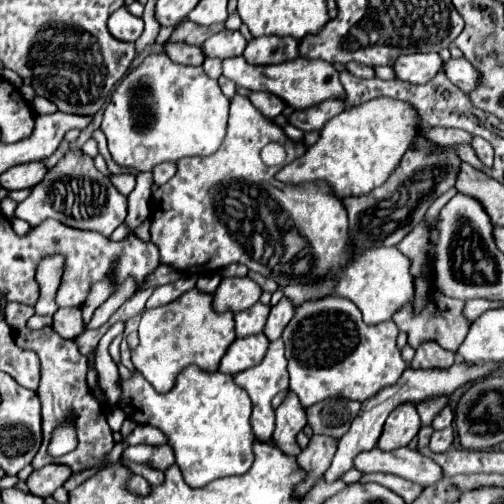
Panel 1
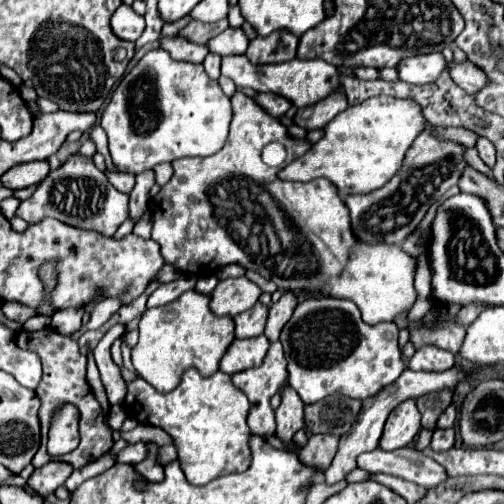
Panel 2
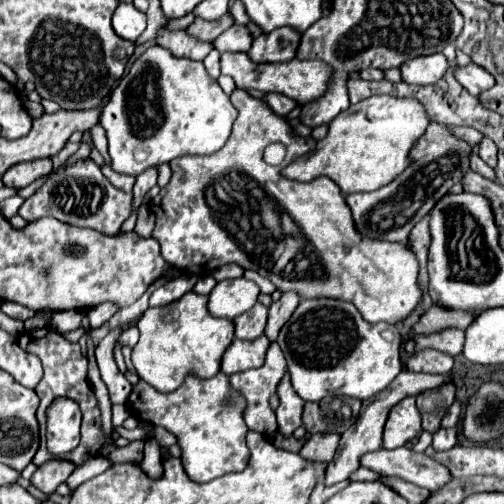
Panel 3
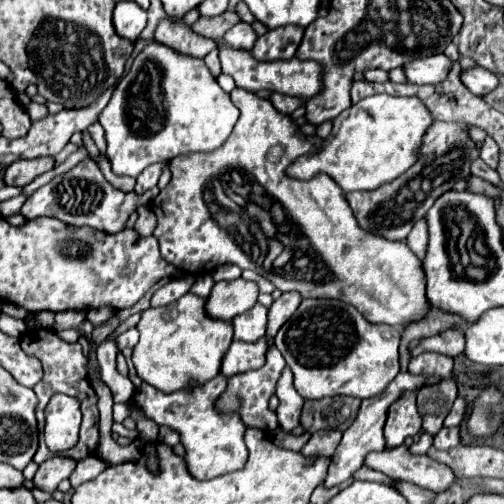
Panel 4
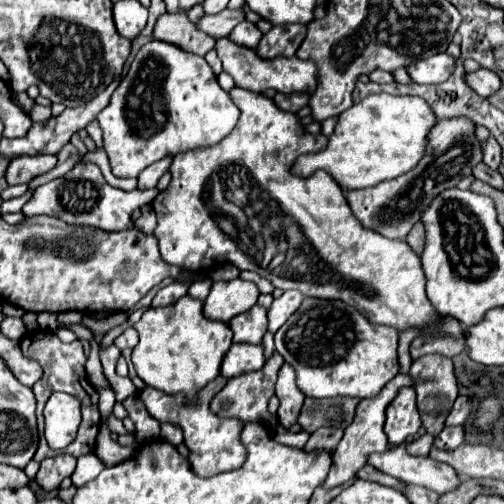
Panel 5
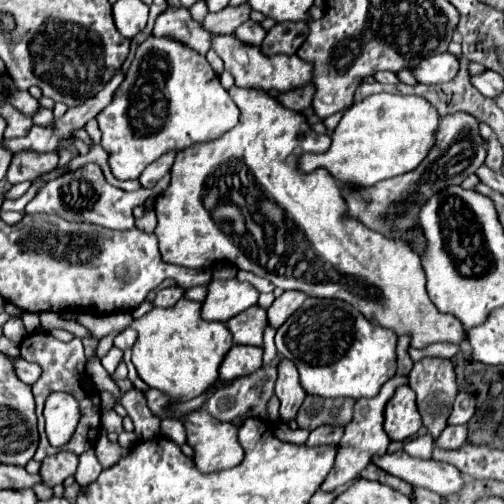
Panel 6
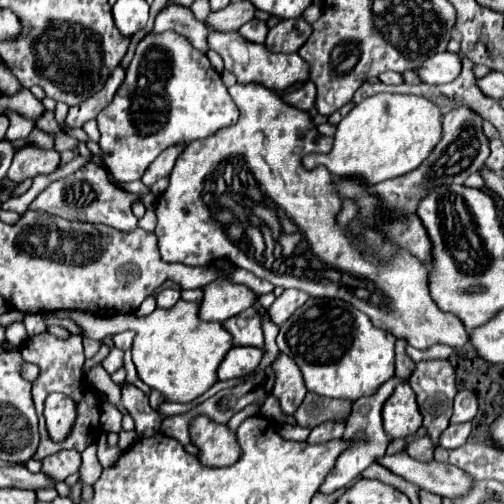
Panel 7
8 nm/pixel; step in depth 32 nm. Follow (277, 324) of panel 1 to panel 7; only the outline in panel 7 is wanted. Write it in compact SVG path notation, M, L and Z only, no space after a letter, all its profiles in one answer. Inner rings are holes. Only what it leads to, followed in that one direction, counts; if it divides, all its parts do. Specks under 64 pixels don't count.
M284 290L282 296L278 296L274 300L274 304L270 306L270 318L276 322L276 324L282 324L284 320L288 320L296 308L300 308L310 296L306 292L300 292L300 290Z

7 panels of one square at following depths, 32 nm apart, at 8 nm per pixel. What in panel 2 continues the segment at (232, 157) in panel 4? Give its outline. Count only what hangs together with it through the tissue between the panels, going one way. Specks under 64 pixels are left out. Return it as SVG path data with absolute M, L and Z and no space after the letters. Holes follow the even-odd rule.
M236 90L234 96L232 96L232 108L234 108L234 118L232 118L232 124L230 124L230 136L228 136L224 148L222 148L220 152L212 154L212 156L206 156L206 158L200 158L200 156L196 156L196 158L194 158L194 156L186 156L184 160L174 160L174 162L172 162L172 168L174 168L174 176L172 176L172 180L170 180L166 186L162 186L160 192L158 192L158 194L150 200L150 204L148 204L148 208L152 210L152 216L154 216L152 240L156 240L156 242L160 244L160 252L162 252L162 258L166 260L166 264L170 264L170 266L174 266L176 270L186 272L186 274L192 274L192 272L194 272L194 274L204 274L204 272L208 272L208 270L210 270L210 272L216 272L216 270L220 270L220 268L226 266L226 264L240 264L240 266L244 266L244 268L248 268L248 270L256 270L256 272L262 274L264 278L272 280L280 290L300 288L300 292L304 292L306 298L332 296L332 298L352 300L352 302L358 306L358 310L362 312L362 320L364 320L366 324L394 322L396 316L410 312L410 308L414 306L414 302L416 302L416 298L418 298L418 292L416 292L416 288L414 288L416 260L412 260L412 256L408 256L408 252L404 252L398 244L360 244L360 240L356 240L356 236L352 236L352 224L350 224L350 220L348 220L348 208L346 208L344 200L340 198L336 186L334 186L330 180L326 180L326 178L318 178L318 180L312 180L312 182L307 183L280 180L280 178L278 178L278 170L280 170L280 168L270 168L270 166L266 166L266 164L262 162L262 158L260 158L262 148L264 148L266 144L270 144L270 142L282 142L282 144L286 146L286 150L288 150L288 158L286 158L286 164L288 164L288 162L296 160L298 156L304 156L304 152L308 152L308 148L312 148L312 142L292 138L292 136L288 134L288 128L286 128L278 118L268 116L268 112L264 112L264 108L260 108L260 104L256 104L254 98L248 98L248 96L246 96L244 92L240 92L240 90ZM242 178L244 178L246 184L254 184L254 182L256 182L260 188L264 188L264 190L272 196L272 200L276 202L276 206L278 206L288 218L290 218L292 226L296 228L294 236L288 236L288 234L282 234L282 232L280 232L280 238L278 238L280 244L278 244L278 246L272 246L272 248L270 248L268 240L260 240L260 244L254 244L256 240L252 240L252 244L250 244L250 238L252 238L254 230L258 228L258 224L256 224L256 220L258 220L258 212L254 212L254 188L242 188Z

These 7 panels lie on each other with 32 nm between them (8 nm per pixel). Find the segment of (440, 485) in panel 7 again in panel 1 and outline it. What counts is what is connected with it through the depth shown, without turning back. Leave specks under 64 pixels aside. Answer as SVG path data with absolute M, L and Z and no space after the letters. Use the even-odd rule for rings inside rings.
M374 448L370 452L360 452L354 460L354 466L360 472L396 474L424 488L436 484L444 476L442 468L436 466L432 458L426 458L418 450L410 450L410 448L400 448L396 452L384 452L380 448Z

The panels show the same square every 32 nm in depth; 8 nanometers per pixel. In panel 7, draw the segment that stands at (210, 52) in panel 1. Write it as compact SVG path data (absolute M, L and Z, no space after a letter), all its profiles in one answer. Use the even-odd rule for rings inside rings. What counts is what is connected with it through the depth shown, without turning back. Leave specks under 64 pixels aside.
M250 20L240 28L240 34L250 42L264 42L268 34L268 26L262 20Z

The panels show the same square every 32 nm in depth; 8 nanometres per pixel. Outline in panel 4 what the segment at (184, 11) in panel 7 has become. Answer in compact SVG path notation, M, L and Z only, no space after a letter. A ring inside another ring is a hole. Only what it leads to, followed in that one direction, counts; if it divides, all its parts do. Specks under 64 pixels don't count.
M166 16L164 20L160 20L160 24L154 32L154 40L170 46L182 54L196 56L196 58L204 58L210 50L216 48L214 40L196 36L196 32L192 32L190 24L184 24L182 18L172 18L172 16Z

